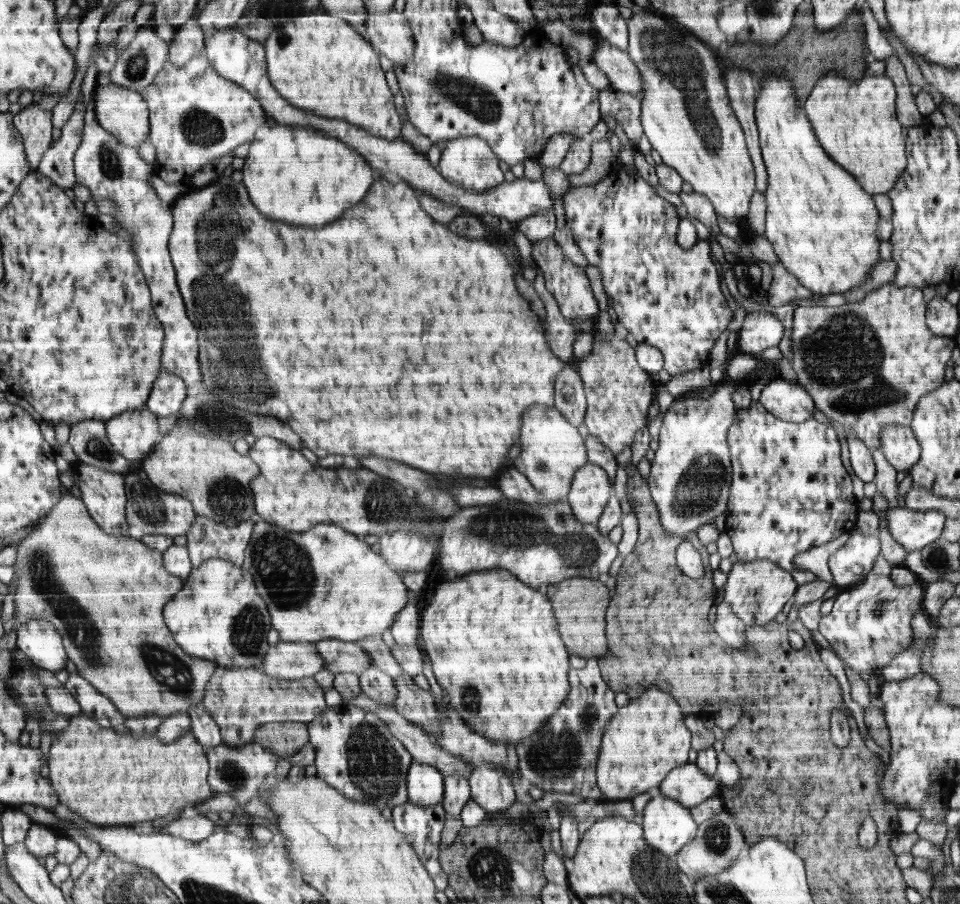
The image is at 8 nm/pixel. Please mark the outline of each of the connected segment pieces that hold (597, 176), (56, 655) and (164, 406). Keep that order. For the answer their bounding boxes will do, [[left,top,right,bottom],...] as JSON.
[[567,139,616,187],[17,620,68,669],[147,369,186,417]]

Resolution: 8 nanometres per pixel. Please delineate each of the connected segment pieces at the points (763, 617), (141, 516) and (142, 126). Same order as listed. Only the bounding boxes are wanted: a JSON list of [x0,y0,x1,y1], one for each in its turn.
[[723,559,798,628],[124,473,196,540],[94,83,151,148]]

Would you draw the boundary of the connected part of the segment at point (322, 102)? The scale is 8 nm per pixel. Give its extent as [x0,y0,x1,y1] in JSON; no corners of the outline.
[262,11,400,141]

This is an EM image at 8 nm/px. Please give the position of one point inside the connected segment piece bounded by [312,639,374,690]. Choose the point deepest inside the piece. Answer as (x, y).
(339, 656)

